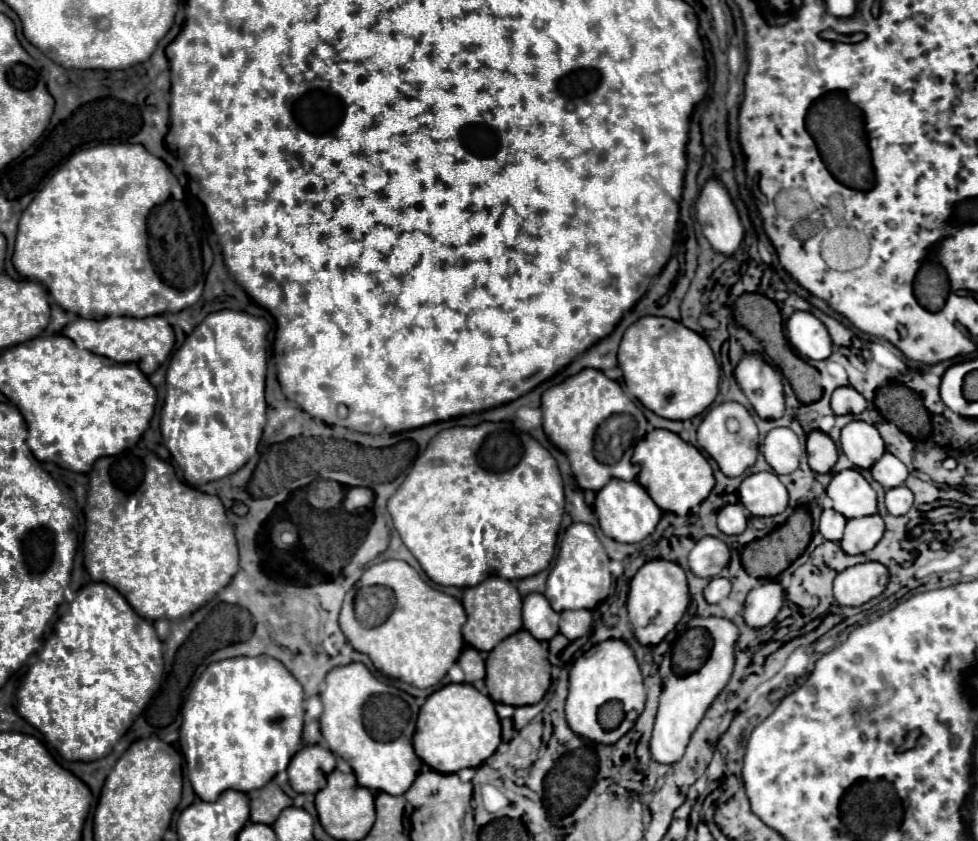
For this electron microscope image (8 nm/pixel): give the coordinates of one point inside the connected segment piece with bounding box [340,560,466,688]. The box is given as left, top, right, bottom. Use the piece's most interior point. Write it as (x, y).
(419, 642)

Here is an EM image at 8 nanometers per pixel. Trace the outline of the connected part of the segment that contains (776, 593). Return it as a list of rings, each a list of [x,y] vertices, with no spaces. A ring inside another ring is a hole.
[[[766,580],[758,588],[752,588],[746,598],[744,620],[752,628],[762,628],[770,624],[780,612],[786,600],[784,586],[778,580]]]

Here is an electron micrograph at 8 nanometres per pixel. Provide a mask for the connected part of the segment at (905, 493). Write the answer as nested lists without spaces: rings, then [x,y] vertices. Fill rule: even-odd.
[[[896,486],[886,490],[886,508],[890,514],[902,516],[912,508],[912,504],[914,504],[914,494],[910,488]]]

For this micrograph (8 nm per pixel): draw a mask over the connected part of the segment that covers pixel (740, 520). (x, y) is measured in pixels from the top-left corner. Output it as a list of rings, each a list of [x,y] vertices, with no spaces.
[[[726,504],[718,512],[718,528],[728,536],[742,534],[746,530],[746,522],[748,522],[748,516],[742,504]]]

